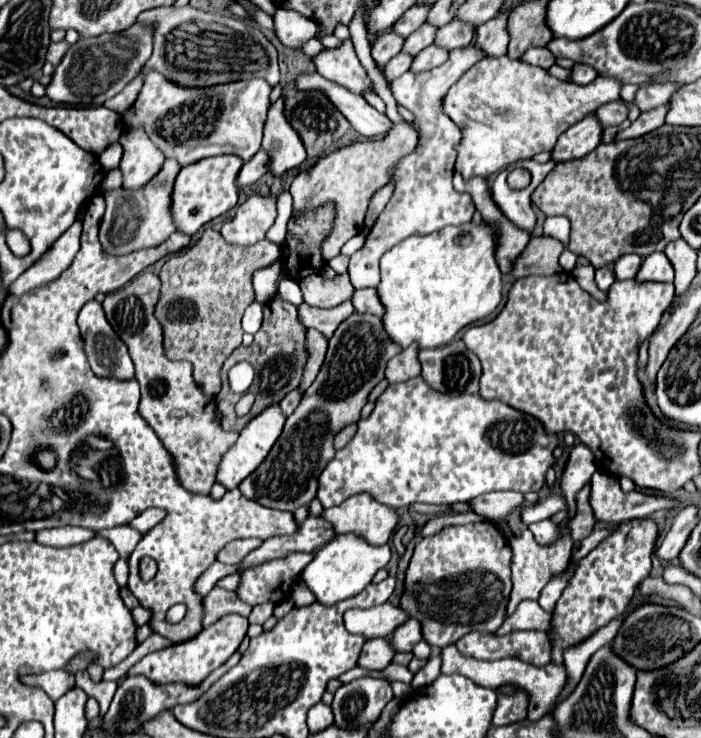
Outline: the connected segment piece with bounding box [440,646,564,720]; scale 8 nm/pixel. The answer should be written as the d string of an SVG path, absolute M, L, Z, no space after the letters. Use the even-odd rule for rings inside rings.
M446 646L440 650L442 658L441 672L444 675L462 674L474 680L480 686L502 686L502 682L514 682L516 686L522 686L530 694L530 706L528 706L528 720L540 720L556 702L556 696L560 694L560 688L564 688L564 666L546 664L542 668L530 666L526 662L520 662L518 658L504 658L496 662L484 662L468 656L460 656L456 652L456 646Z

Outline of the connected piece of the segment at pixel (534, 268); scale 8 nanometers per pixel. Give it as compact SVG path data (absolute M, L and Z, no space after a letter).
M532 236L524 252L514 260L508 276L512 280L526 278L526 276L554 276L562 272L558 264L558 256L562 250L564 246L554 238L546 238L546 236L534 238Z

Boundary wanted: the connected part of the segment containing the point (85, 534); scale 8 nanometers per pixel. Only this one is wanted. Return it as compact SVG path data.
M58 526L58 528L48 528L48 530L36 532L36 542L44 544L44 546L64 548L64 546L74 546L74 544L86 542L86 540L90 540L94 536L96 536L96 532L88 530L88 528L80 528L80 526Z

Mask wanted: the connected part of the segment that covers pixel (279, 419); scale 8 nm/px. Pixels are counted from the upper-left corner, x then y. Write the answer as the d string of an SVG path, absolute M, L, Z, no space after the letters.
M272 406L272 408L266 408L262 414L258 414L256 418L252 418L246 428L240 432L236 444L222 456L220 460L220 466L218 466L218 472L216 472L216 482L222 484L226 490L234 490L240 486L240 482L244 478L248 478L260 464L262 460L268 456L272 444L276 442L276 438L280 436L282 432L282 426L284 426L284 414L280 412L280 406Z

